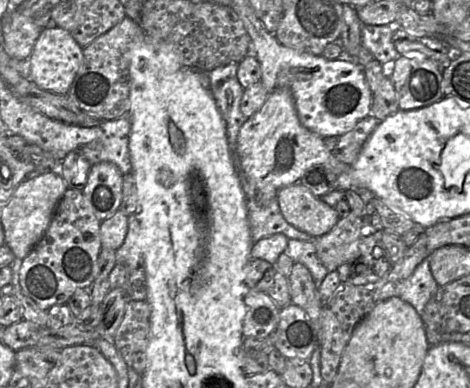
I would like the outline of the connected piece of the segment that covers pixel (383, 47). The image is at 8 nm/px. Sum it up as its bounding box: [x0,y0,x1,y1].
[362,24,401,64]

